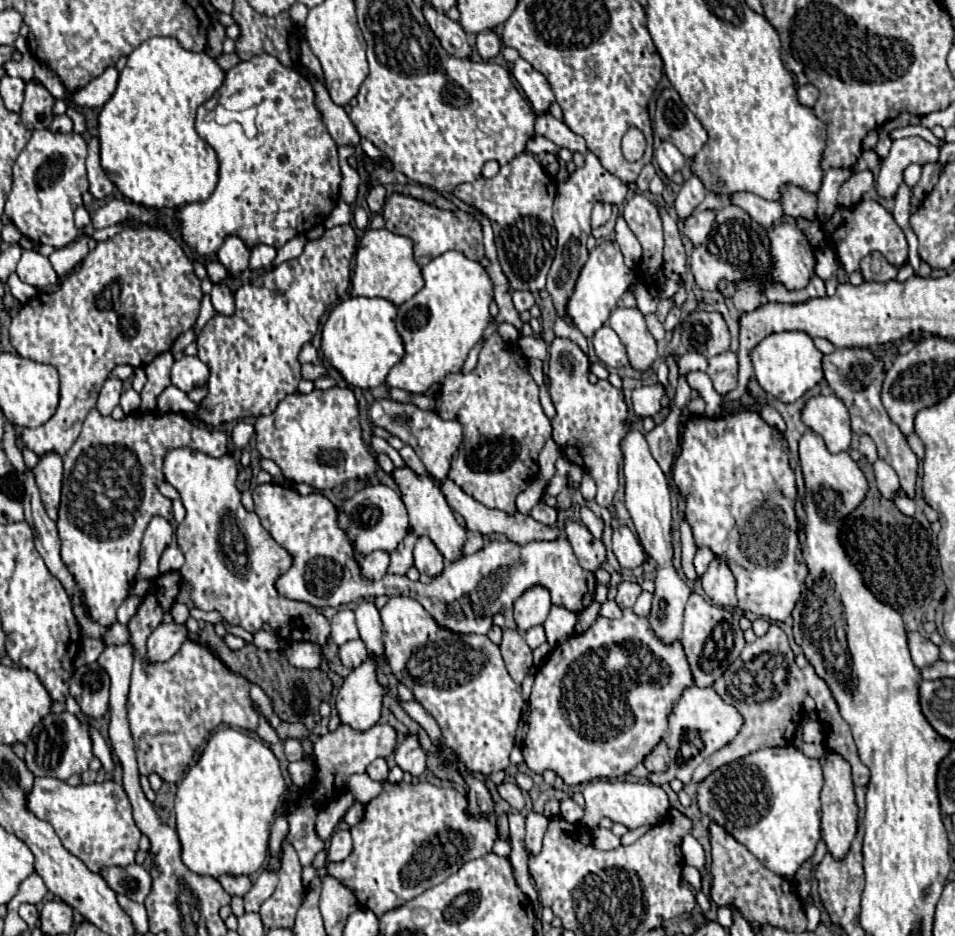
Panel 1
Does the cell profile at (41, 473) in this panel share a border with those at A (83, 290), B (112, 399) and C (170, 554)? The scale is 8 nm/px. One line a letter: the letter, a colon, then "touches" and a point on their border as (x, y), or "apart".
A: touches (51, 451)
B: apart
C: apart

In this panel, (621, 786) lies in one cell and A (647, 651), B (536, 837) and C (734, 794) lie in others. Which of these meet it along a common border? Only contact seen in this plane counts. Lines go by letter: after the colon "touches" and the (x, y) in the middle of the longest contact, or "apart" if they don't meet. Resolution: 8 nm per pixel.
A: touches (604, 778)
B: apart
C: apart

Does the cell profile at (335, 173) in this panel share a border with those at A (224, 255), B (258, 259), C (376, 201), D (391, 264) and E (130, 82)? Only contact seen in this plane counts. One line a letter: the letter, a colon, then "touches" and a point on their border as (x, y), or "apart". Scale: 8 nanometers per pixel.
A: touches (236, 236)
B: touches (265, 244)
C: apart
D: apart
E: touches (208, 144)

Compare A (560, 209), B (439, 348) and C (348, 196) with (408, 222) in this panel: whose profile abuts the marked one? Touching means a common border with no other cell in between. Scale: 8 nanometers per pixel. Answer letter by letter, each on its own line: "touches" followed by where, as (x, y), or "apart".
A: apart
B: touches (452, 250)
C: apart

